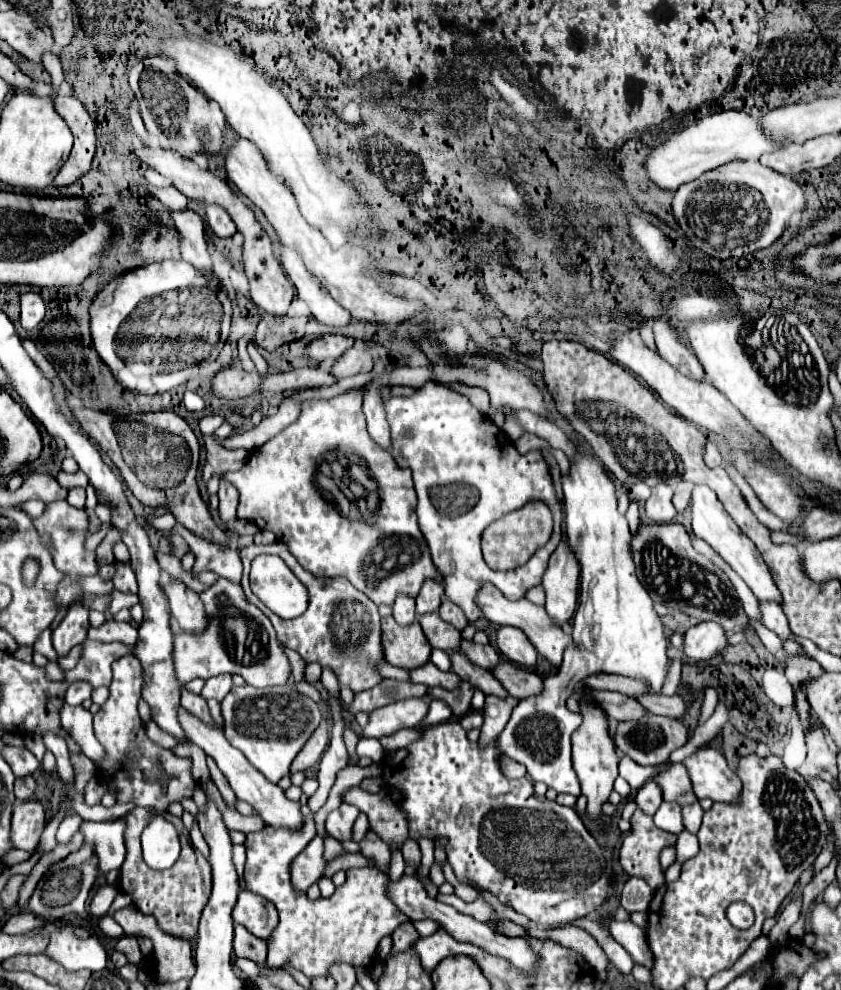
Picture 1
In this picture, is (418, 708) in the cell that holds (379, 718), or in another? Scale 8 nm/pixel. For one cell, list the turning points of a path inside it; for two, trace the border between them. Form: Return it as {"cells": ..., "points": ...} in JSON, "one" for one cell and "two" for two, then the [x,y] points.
{"cells":"one","points":[[398,710]]}

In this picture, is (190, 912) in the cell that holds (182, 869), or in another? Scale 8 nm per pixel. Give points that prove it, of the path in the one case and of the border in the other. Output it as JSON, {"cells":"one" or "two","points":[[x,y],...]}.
{"cells":"one","points":[[199,890],[192,909]]}

